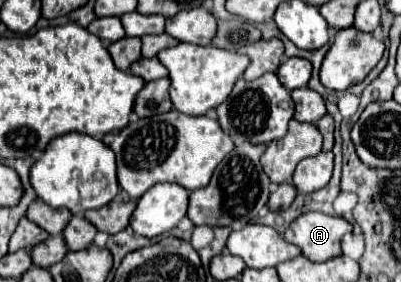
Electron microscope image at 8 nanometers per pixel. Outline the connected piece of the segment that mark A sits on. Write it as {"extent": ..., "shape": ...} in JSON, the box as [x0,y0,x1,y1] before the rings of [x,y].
{"extent":[285,213,353,263],"shape":[[[305,213],[285,231],[285,239],[303,249],[303,255],[315,263],[341,255],[341,239],[353,225],[343,217],[323,213]]]}

